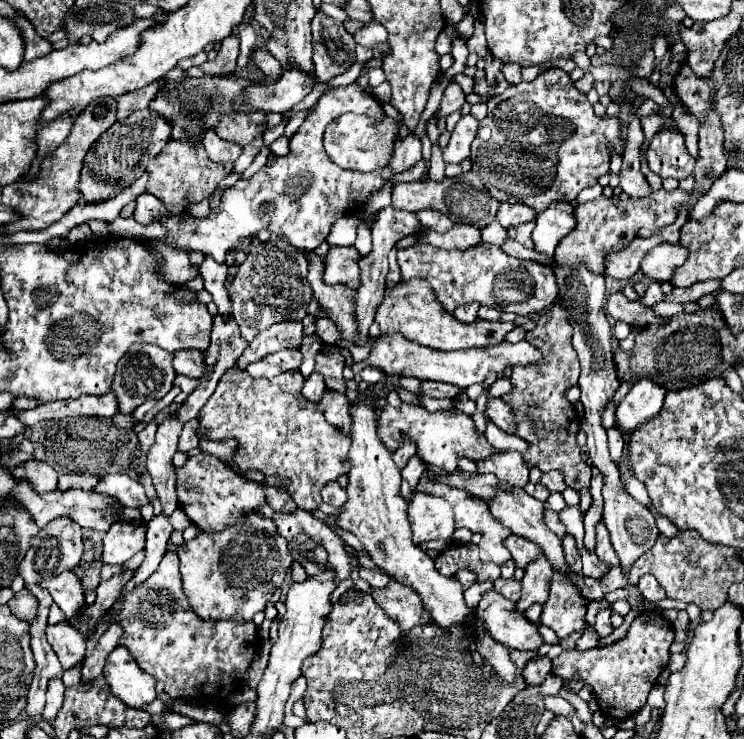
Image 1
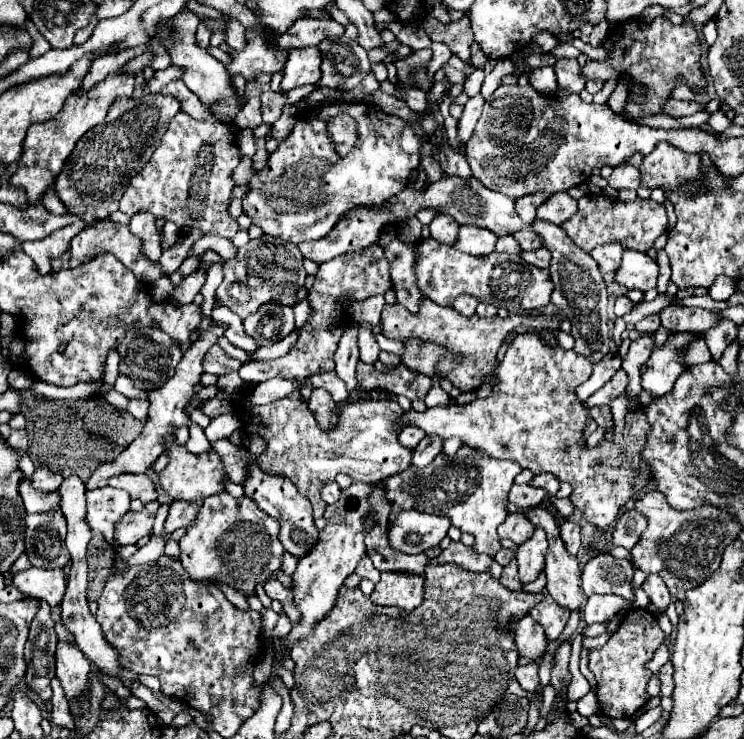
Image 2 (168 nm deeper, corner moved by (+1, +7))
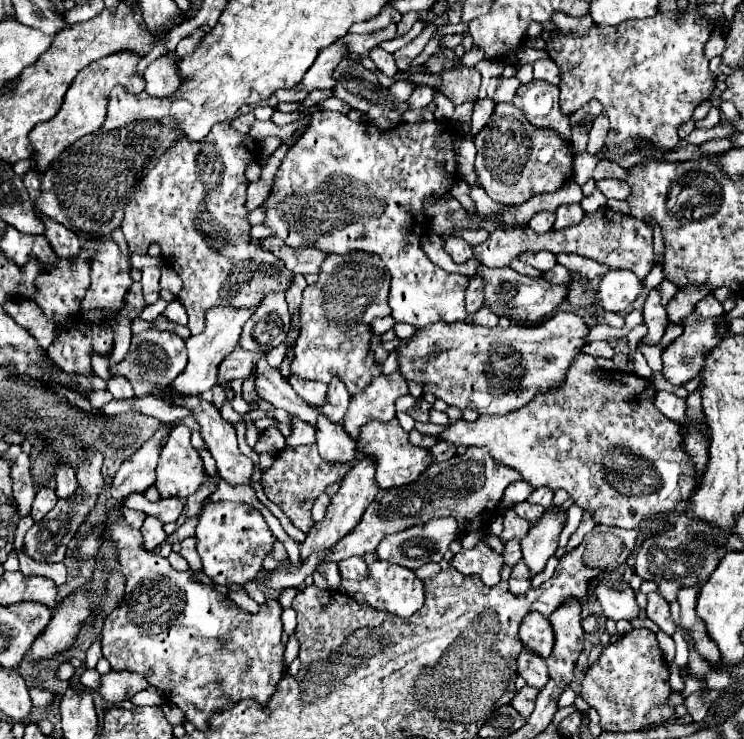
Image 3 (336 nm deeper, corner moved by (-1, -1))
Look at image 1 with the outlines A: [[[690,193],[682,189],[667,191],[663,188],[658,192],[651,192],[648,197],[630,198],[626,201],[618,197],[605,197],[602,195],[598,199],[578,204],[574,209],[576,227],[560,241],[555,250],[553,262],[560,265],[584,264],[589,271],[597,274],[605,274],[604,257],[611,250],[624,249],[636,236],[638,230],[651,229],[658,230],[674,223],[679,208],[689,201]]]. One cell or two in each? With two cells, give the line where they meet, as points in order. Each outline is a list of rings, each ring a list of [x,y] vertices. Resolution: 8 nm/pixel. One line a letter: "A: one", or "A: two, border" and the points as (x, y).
A: one

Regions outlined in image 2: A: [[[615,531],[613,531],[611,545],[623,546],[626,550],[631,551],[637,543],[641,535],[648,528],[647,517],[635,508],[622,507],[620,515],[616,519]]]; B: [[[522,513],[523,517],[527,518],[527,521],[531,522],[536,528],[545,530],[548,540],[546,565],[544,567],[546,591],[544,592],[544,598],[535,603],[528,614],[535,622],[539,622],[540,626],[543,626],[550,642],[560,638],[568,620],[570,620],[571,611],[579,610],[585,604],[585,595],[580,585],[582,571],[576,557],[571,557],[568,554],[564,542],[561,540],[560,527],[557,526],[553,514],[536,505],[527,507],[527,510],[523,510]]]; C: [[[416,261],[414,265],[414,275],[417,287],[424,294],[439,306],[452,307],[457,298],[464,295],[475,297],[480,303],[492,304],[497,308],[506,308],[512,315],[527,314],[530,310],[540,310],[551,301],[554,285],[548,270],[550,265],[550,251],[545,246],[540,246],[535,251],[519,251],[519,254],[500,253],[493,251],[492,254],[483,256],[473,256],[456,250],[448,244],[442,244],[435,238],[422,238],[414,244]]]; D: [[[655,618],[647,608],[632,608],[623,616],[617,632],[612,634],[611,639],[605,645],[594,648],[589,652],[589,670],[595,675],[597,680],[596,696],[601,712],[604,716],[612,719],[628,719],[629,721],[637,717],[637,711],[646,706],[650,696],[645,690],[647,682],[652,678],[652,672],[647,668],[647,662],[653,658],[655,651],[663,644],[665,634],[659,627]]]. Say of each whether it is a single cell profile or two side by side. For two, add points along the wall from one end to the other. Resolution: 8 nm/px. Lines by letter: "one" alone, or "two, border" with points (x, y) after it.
A: one
B: two, border (545, 592), (558, 603), (570, 611)
C: two, border (517, 254), (528, 263), (547, 268)
D: one

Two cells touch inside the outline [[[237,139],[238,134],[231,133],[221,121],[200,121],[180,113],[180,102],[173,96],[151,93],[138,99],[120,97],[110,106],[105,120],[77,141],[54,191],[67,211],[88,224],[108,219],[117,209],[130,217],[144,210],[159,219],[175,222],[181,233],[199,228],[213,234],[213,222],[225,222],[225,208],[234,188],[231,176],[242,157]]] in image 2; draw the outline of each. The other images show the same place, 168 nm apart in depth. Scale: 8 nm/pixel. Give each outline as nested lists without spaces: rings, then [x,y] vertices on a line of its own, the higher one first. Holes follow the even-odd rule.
[[[158,93],[148,94],[142,98],[120,97],[110,106],[107,116],[102,123],[93,126],[80,140],[75,150],[67,157],[67,162],[55,183],[56,197],[62,200],[67,211],[76,214],[88,224],[108,219],[120,206],[120,198],[131,183],[131,178],[140,172],[151,159],[151,155],[162,140],[171,120],[180,113],[180,102],[173,96]]]
[[[177,113],[151,159],[131,178],[131,183],[127,185],[127,190],[120,198],[118,209],[130,217],[141,210],[152,212],[159,219],[175,222],[181,233],[199,228],[204,233],[213,234],[213,222],[225,222],[225,208],[229,206],[229,198],[234,188],[231,176],[242,157],[237,147],[237,139],[238,134],[231,133],[221,121],[200,121],[187,113]]]

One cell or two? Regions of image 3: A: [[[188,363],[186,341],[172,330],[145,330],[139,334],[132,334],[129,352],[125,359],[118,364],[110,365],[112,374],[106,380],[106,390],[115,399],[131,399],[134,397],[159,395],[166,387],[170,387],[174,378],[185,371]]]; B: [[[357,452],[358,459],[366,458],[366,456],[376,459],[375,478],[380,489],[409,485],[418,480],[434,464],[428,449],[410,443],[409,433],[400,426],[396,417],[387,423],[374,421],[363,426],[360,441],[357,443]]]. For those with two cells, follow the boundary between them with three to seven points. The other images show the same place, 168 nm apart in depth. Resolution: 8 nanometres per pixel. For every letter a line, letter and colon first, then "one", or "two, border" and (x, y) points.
A: two, border (112, 375), (122, 375), (130, 384), (134, 396)
B: one

